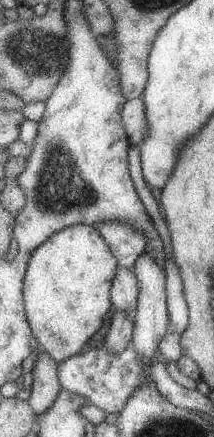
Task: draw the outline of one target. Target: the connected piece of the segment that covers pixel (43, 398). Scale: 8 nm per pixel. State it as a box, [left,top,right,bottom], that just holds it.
[27,349,61,416]

